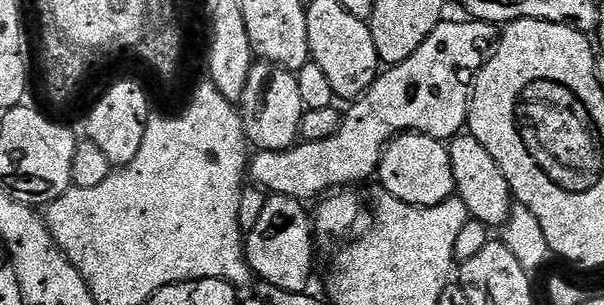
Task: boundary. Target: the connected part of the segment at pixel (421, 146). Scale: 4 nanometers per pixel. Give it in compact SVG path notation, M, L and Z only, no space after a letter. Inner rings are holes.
M407 132L401 136L395 136L382 155L382 161L378 163L376 180L379 180L381 191L395 196L400 202L427 208L436 206L440 202L451 199L455 195L454 175L452 174L452 162L450 161L450 149L445 143L431 136L421 136L419 132Z

